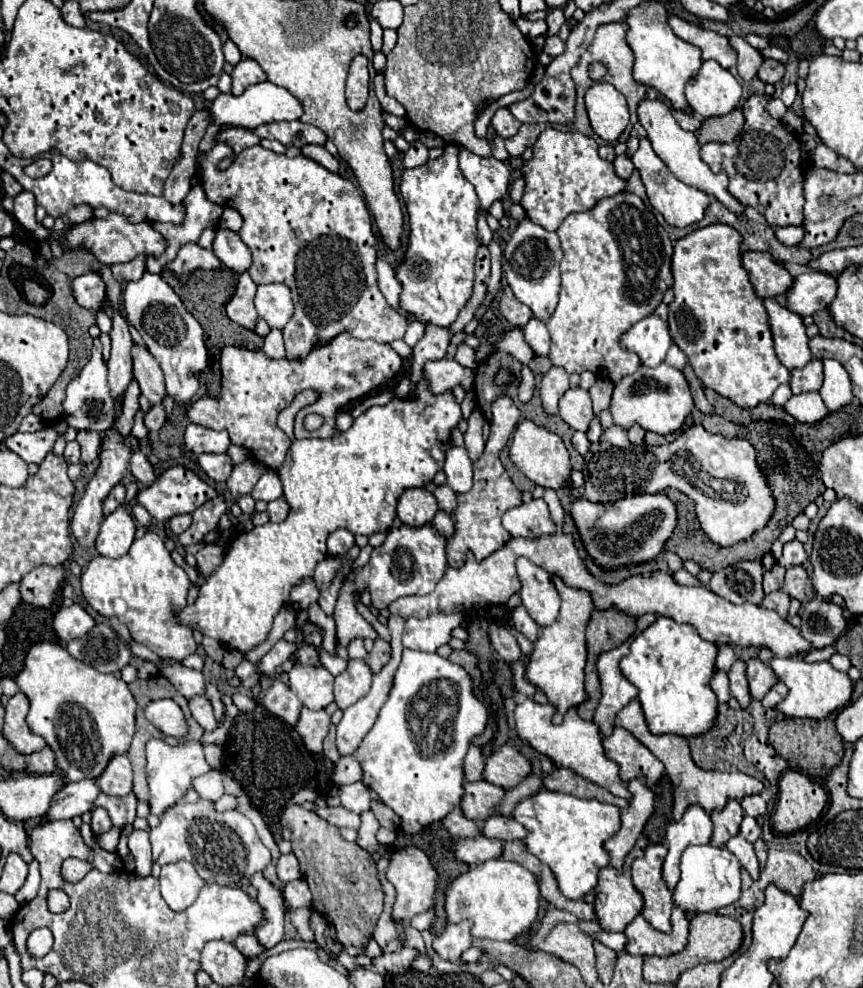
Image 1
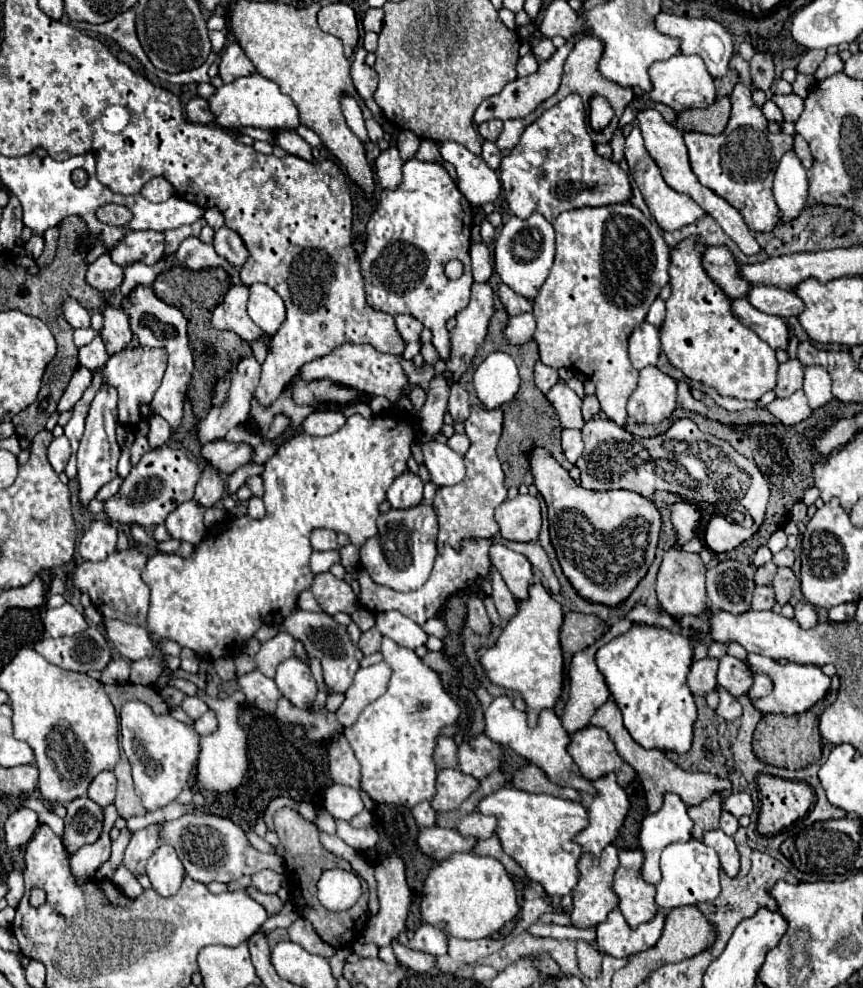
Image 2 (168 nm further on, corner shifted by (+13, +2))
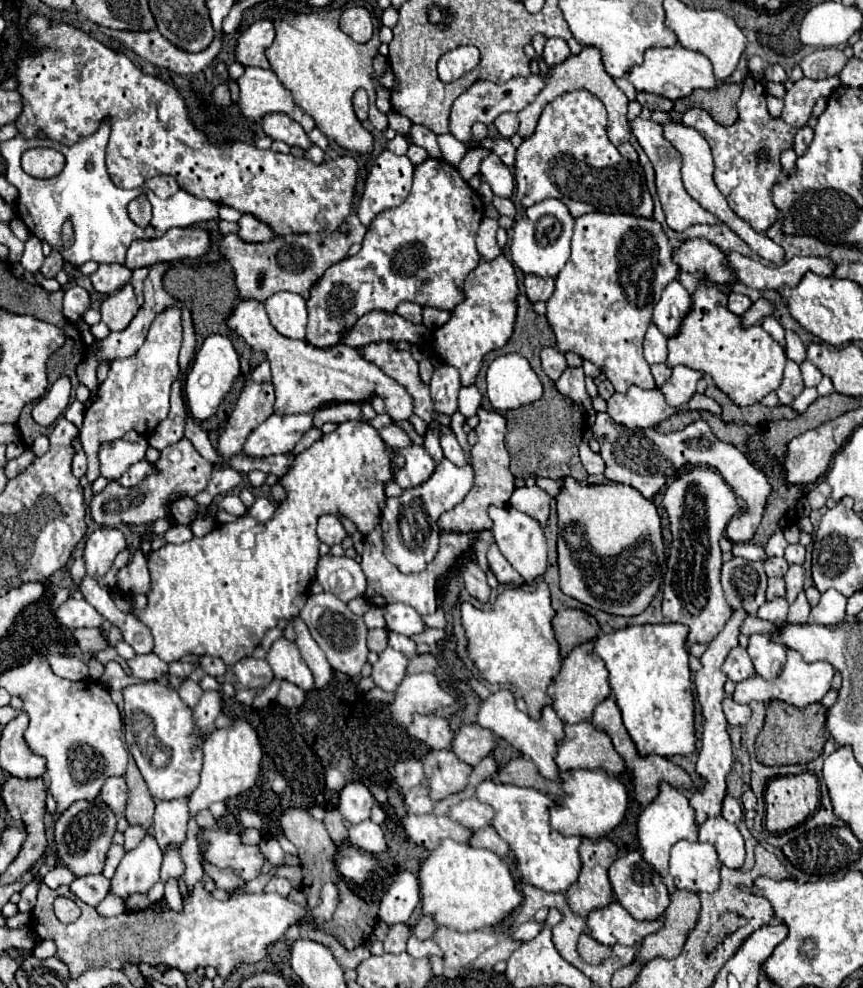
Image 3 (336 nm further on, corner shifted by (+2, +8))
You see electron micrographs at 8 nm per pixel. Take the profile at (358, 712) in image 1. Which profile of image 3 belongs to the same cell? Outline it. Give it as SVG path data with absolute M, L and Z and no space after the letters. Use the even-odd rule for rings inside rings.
M387 647L379 653L379 661L373 665L373 681L383 691L395 691L397 685L403 681L407 669L407 657L393 647Z

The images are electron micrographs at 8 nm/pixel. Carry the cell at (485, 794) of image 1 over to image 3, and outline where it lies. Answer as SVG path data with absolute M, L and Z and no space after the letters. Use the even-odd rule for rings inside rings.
M451 749L429 751L421 761L425 767L429 797L433 801L445 799L451 793L459 793L465 789L471 767L467 763L461 763Z

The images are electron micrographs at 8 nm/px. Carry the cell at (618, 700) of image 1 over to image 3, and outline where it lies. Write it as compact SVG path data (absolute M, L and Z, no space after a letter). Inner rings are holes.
M593 641L573 647L573 651L561 661L561 671L553 679L553 683L547 687L547 695L551 697L551 705L561 717L563 723L581 723L589 721L593 715L595 705L599 705L603 699L609 697L609 681L607 681L607 669L599 657L591 653Z

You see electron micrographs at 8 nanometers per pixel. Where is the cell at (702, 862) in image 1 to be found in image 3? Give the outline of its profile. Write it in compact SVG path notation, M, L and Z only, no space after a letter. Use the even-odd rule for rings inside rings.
M679 841L671 847L669 873L677 889L713 893L719 887L719 859L709 843Z

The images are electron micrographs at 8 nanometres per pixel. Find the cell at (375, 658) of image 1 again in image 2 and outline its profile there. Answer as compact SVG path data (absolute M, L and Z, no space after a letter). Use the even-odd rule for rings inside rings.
M372 627L372 629L368 629L366 633L362 633L362 637L360 637L360 641L358 641L358 649L360 649L364 655L376 653L376 651L380 651L380 639L382 639L382 635L378 633L376 627Z

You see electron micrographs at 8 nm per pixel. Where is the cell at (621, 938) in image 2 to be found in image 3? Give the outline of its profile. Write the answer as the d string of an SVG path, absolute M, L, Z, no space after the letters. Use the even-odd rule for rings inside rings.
M611 901L607 907L595 909L587 915L589 935L603 945L639 945L647 935L655 933L663 919L657 921L637 921L633 919L617 901Z

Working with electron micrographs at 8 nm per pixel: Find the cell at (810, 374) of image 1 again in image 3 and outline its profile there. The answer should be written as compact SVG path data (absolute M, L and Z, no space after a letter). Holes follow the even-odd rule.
M787 361L785 365L785 377L781 387L777 389L777 397L781 401L781 405L791 405L793 399L803 391L803 377L801 377L801 369L795 361Z

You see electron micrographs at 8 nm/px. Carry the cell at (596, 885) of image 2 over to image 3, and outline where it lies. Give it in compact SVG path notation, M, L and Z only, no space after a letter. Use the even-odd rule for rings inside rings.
M583 839L579 845L579 857L581 857L581 873L579 873L577 881L565 891L565 899L569 903L569 909L575 915L587 917L593 909L605 907L613 899L613 889L611 889L611 883L607 877L607 869L617 859L617 847L609 839L599 839L599 841Z

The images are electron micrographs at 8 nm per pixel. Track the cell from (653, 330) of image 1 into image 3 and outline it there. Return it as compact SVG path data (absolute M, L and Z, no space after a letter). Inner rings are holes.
M649 325L647 333L645 333L643 355L649 365L665 363L665 359L667 359L667 339L663 337L663 333L655 325Z

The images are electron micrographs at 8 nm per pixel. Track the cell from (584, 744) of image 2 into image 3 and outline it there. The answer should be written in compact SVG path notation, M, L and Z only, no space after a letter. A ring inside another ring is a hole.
M589 721L569 725L565 723L565 735L557 741L555 763L559 771L573 769L605 769L609 775L625 771L621 755L609 743L603 731L597 731Z

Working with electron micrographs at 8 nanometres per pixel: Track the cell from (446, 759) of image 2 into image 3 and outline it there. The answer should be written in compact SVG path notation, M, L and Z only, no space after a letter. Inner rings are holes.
M413 715L413 723L407 727L407 733L431 749L449 749L453 741L449 723L437 715Z

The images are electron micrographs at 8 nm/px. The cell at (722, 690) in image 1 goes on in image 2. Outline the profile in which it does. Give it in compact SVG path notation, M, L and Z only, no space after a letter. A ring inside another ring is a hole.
M706 657L700 661L692 663L692 669L688 673L688 687L694 695L706 697L710 691L718 687L716 683L716 673L718 673L718 659Z

